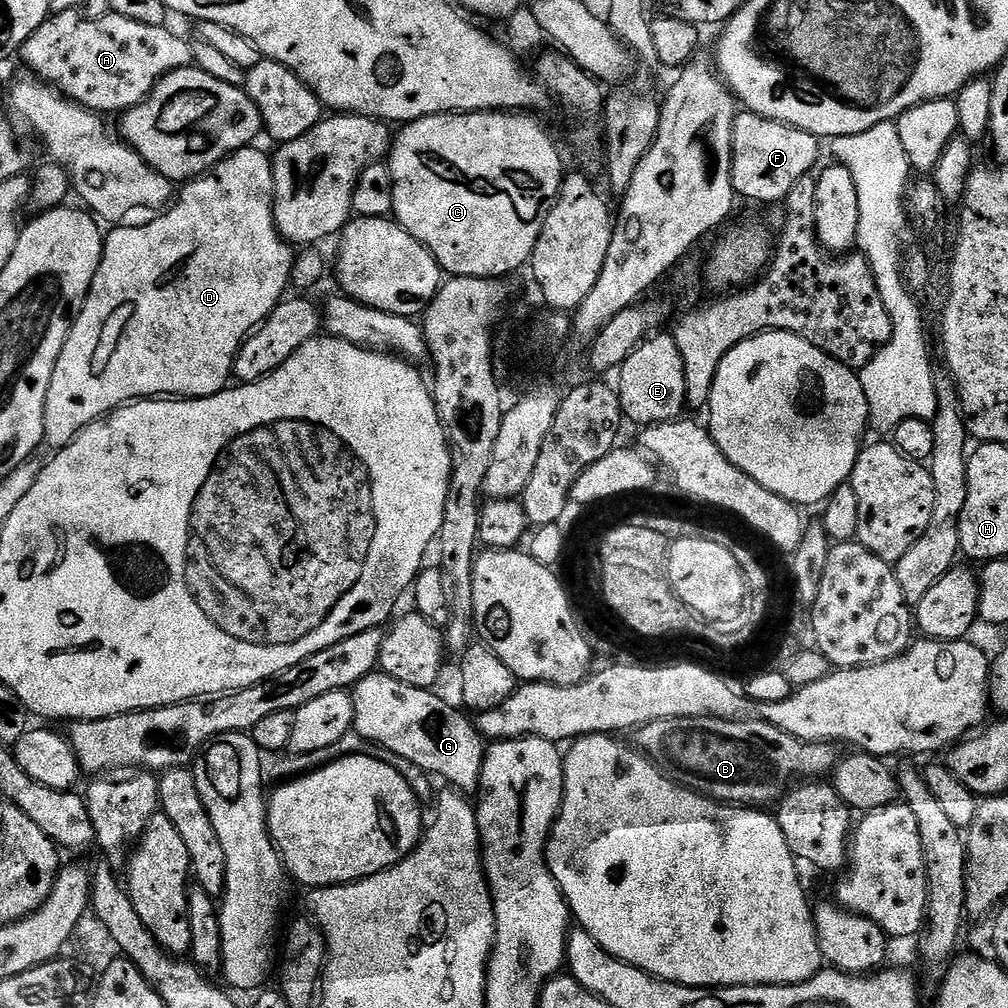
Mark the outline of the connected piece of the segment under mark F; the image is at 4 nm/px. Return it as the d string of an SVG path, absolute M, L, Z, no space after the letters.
M747 110L736 113L734 134L732 135L732 188L737 197L757 200L760 204L776 204L787 201L790 190L803 176L813 171L812 167L820 160L821 137L810 134L806 130L798 130L789 124L783 124L770 118L762 118Z

